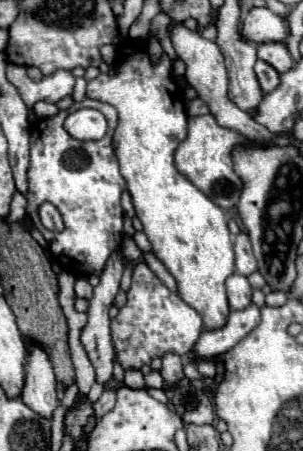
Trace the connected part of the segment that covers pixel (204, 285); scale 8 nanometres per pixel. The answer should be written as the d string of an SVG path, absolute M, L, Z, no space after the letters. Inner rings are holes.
M128 43L124 47L124 59L116 67L116 75L110 77L100 73L96 79L88 81L90 99L110 103L118 111L118 127L114 131L114 153L120 163L120 173L128 185L132 195L132 203L136 207L136 215L144 225L144 233L152 245L152 253L164 263L164 267L172 273L178 283L178 295L198 311L204 321L204 329L220 329L226 325L226 317L230 315L230 305L226 297L224 281L234 273L234 245L226 225L224 211L214 205L198 187L194 187L184 175L174 167L174 151L186 139L188 117L184 111L184 99L178 85L172 79L172 63L166 55L152 65L146 49L138 43Z

